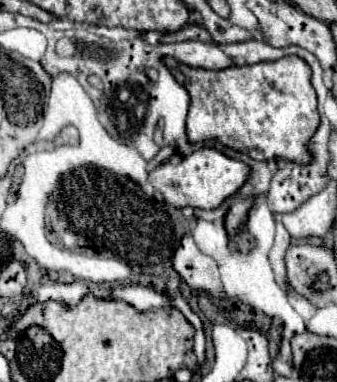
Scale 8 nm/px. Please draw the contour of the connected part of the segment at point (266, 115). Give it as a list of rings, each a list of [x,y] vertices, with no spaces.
[[[284,56],[272,62],[258,62],[246,66],[230,66],[224,70],[202,70],[188,68],[174,58],[162,58],[162,62],[170,68],[172,76],[186,74],[178,80],[190,94],[190,108],[186,118],[186,136],[190,144],[216,140],[236,152],[248,154],[254,160],[270,160],[270,158],[286,158],[296,164],[308,164],[308,142],[318,128],[318,110],[316,110],[316,92],[310,84],[310,66],[298,56]]]

